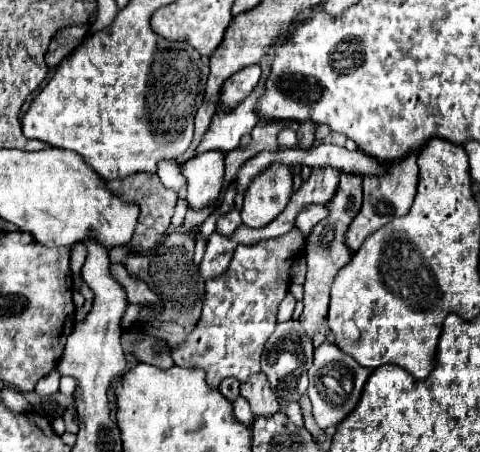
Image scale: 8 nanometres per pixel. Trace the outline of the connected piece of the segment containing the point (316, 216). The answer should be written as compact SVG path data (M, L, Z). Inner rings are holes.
M311 204L311 206L305 206L305 208L299 212L299 216L295 218L295 226L297 226L303 234L309 234L311 228L313 228L317 222L321 222L325 216L329 216L327 206L323 206L323 204Z

